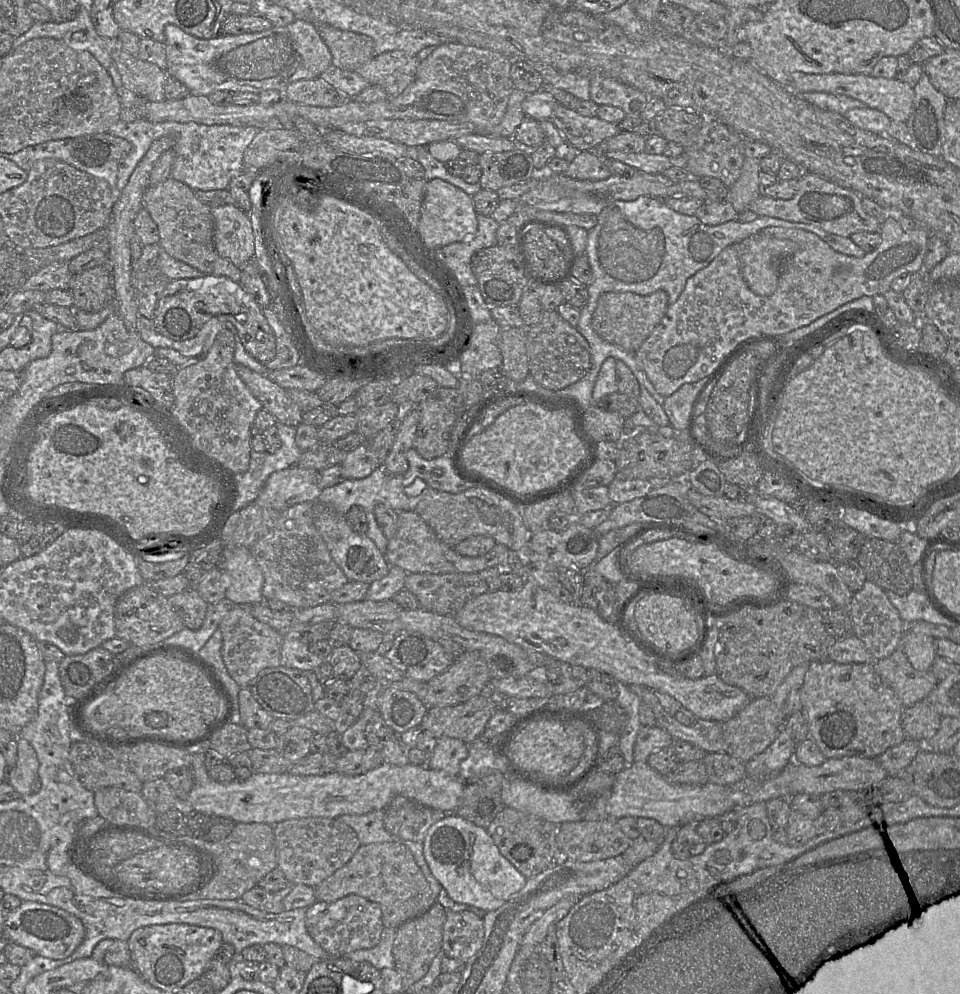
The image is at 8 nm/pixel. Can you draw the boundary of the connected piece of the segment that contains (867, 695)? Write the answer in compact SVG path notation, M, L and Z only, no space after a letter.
M829 659L809 663L800 689L808 737L826 758L876 758L906 737L901 719L904 706L894 690L874 671L872 663L841 664Z

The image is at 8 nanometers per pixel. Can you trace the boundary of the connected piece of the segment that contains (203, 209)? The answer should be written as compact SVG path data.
M171 177L148 186L143 207L148 211L159 231L159 245L172 258L199 270L204 275L225 276L239 283L241 270L216 252L213 242L212 209L200 202L194 191Z

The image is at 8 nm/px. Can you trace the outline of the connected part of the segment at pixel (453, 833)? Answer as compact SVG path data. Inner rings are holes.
M447 814L432 825L423 844L424 857L432 874L457 903L488 913L502 907L526 885L527 879L501 855L487 829L456 814Z

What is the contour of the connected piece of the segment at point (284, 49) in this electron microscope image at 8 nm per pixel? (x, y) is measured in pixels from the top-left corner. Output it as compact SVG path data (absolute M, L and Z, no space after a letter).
M299 19L286 26L272 27L259 33L212 39L199 39L176 25L168 24L165 27L164 44L167 55L167 75L183 83L190 90L190 95L208 96L216 91L257 94L266 90L284 91L293 82L318 78L332 65L332 55L316 27L310 22Z

